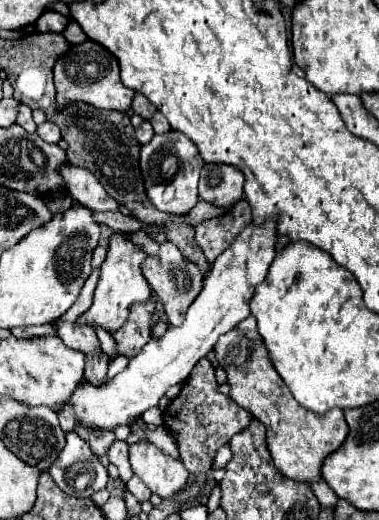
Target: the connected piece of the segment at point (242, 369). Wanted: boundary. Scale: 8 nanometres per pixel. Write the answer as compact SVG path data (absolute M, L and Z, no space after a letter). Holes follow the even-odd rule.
M253 316L239 322L237 328L219 337L214 351L216 360L227 372L229 396L245 410L253 414L267 428L267 446L281 474L307 482L321 478L321 460L335 452L347 436L347 424L343 410L335 408L335 414L315 414L297 404L287 384L277 376L275 368L269 364L265 342L257 332ZM237 343L237 348L229 348Z

